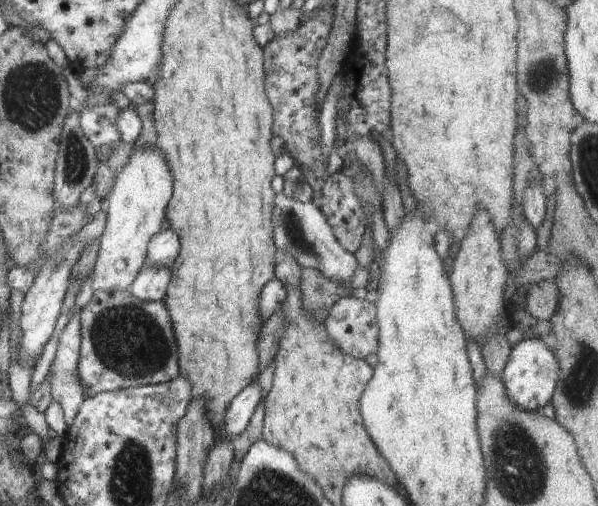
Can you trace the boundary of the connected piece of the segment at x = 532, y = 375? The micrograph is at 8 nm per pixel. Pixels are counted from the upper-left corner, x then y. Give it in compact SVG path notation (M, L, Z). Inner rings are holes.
M540 337L523 338L520 343L511 348L509 361L502 373L505 393L513 401L513 405L525 411L538 411L549 404L559 377L559 363L554 352L547 349Z

